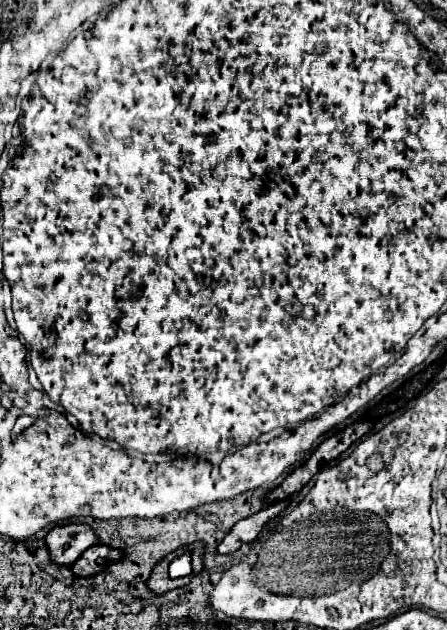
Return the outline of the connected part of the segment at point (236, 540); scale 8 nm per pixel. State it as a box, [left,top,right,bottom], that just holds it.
[217,500,289,554]

